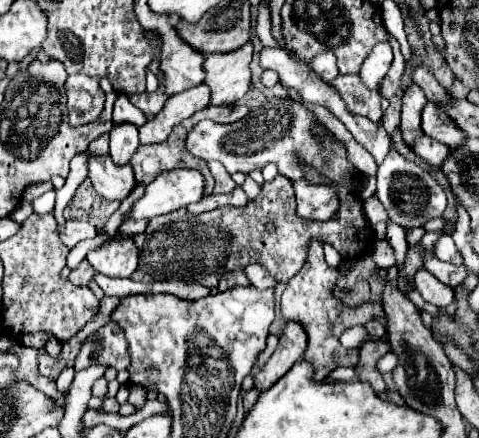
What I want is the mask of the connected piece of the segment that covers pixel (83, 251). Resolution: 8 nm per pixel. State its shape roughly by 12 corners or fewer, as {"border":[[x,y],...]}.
{"border":[[102,234],[79,242],[67,256],[71,270],[79,266],[87,252],[99,248],[112,238]]}

